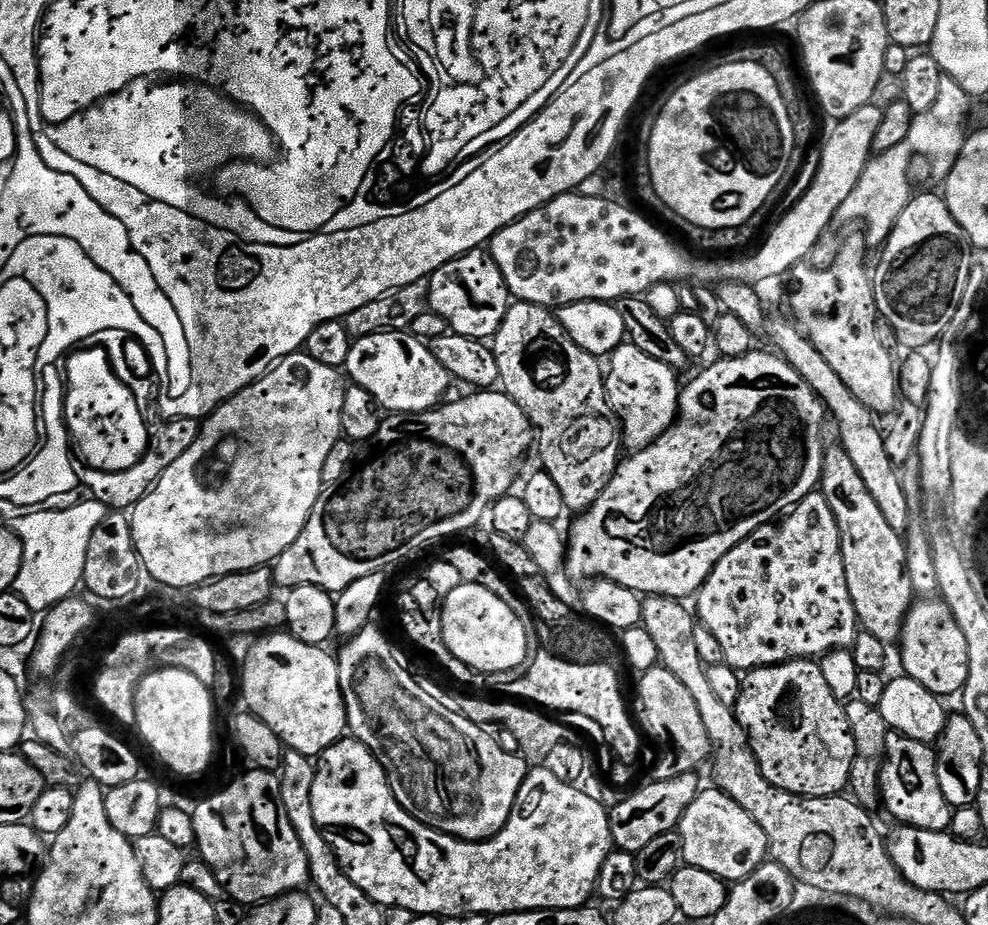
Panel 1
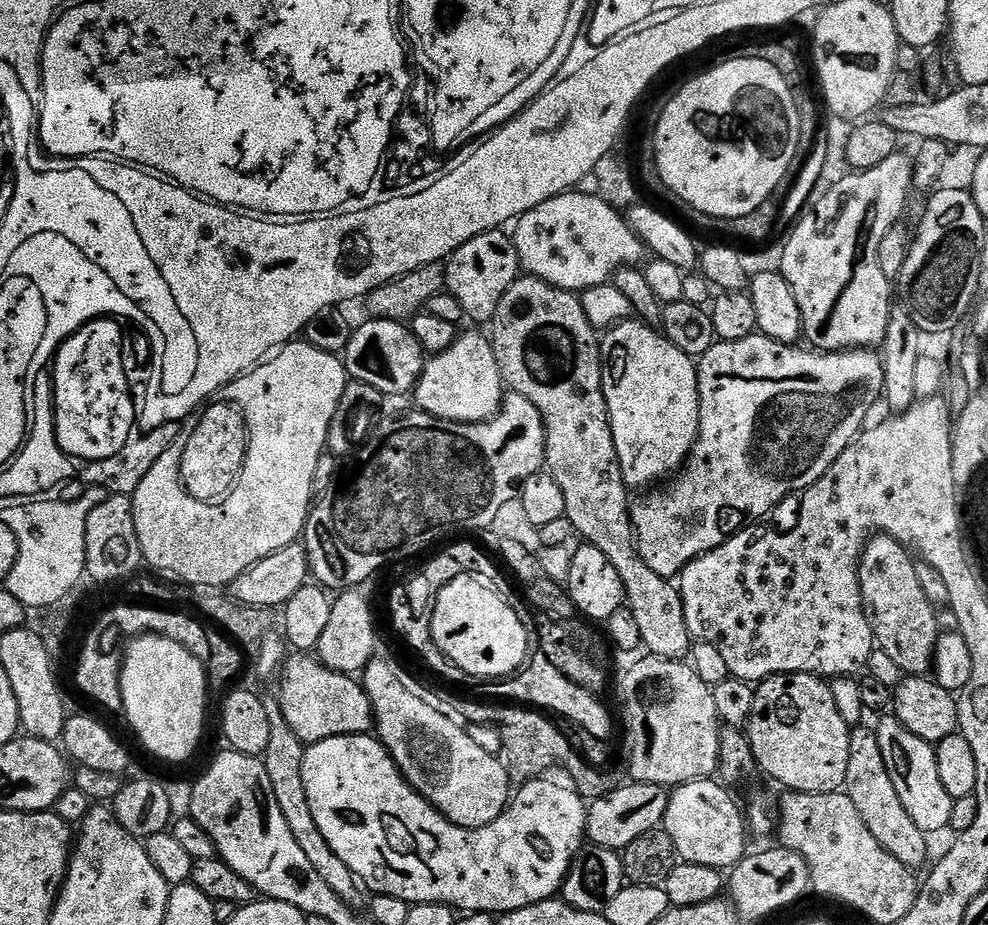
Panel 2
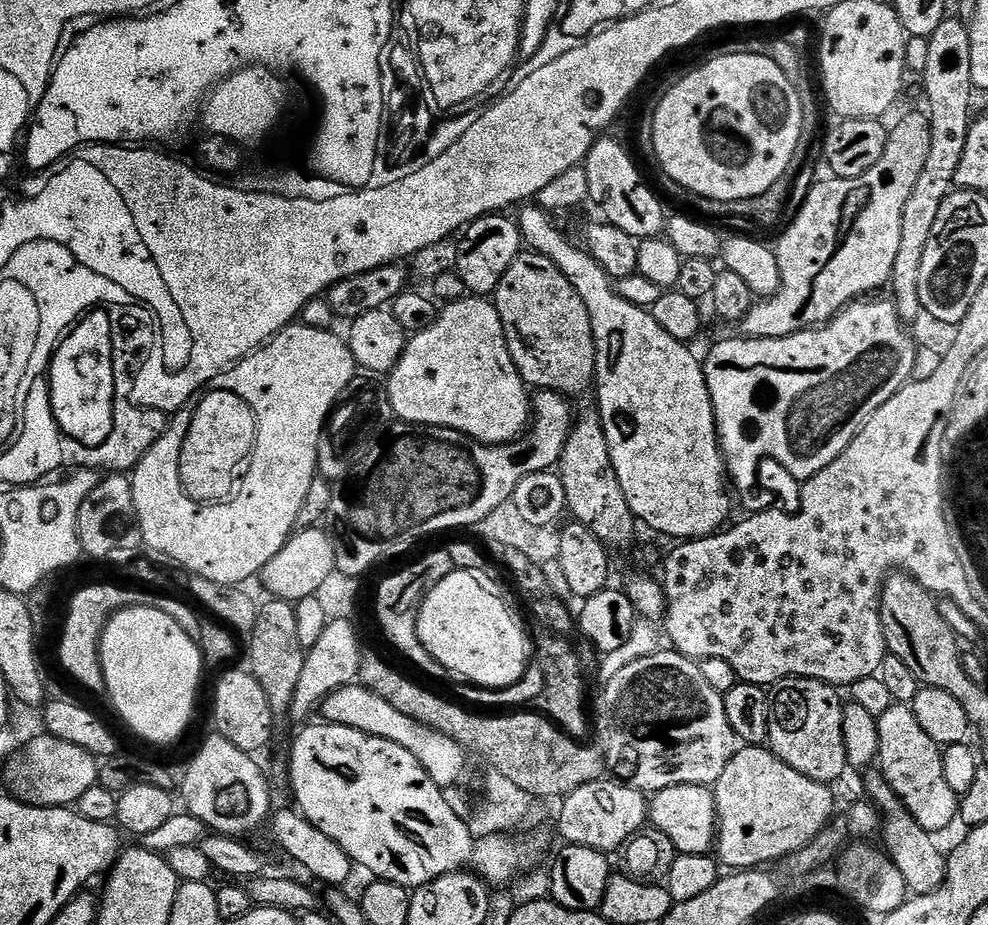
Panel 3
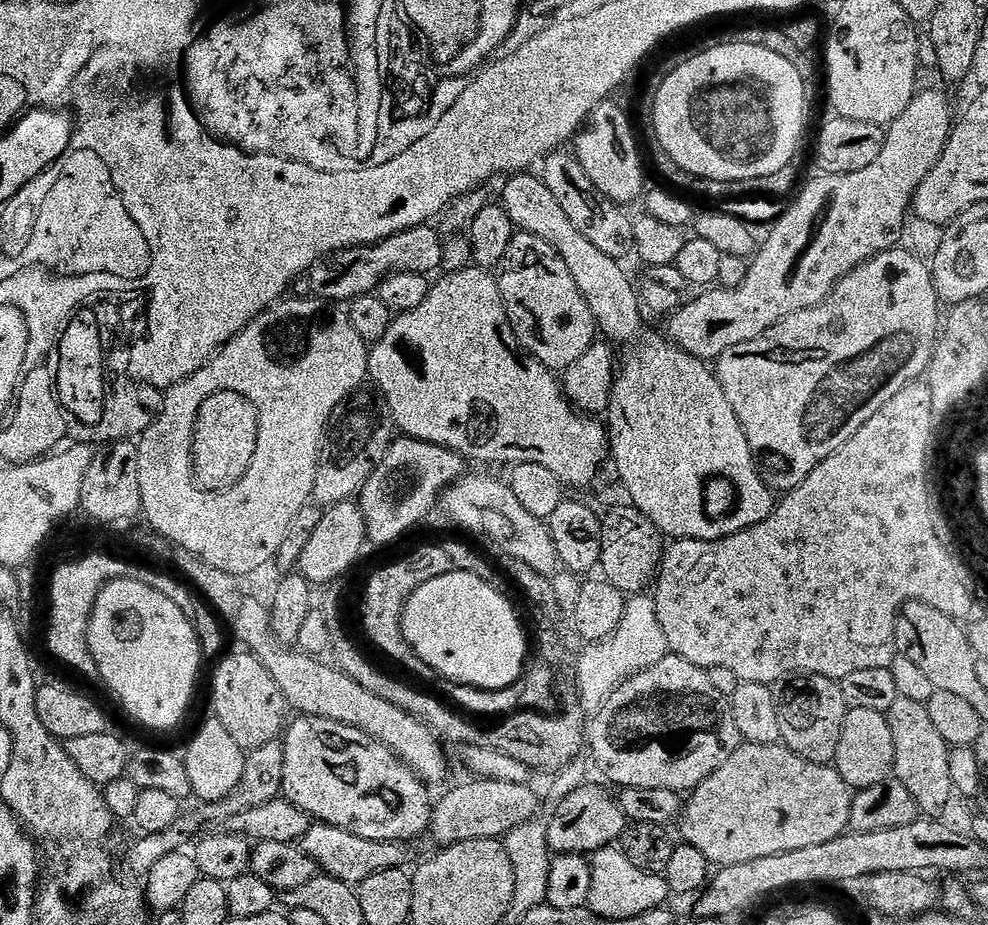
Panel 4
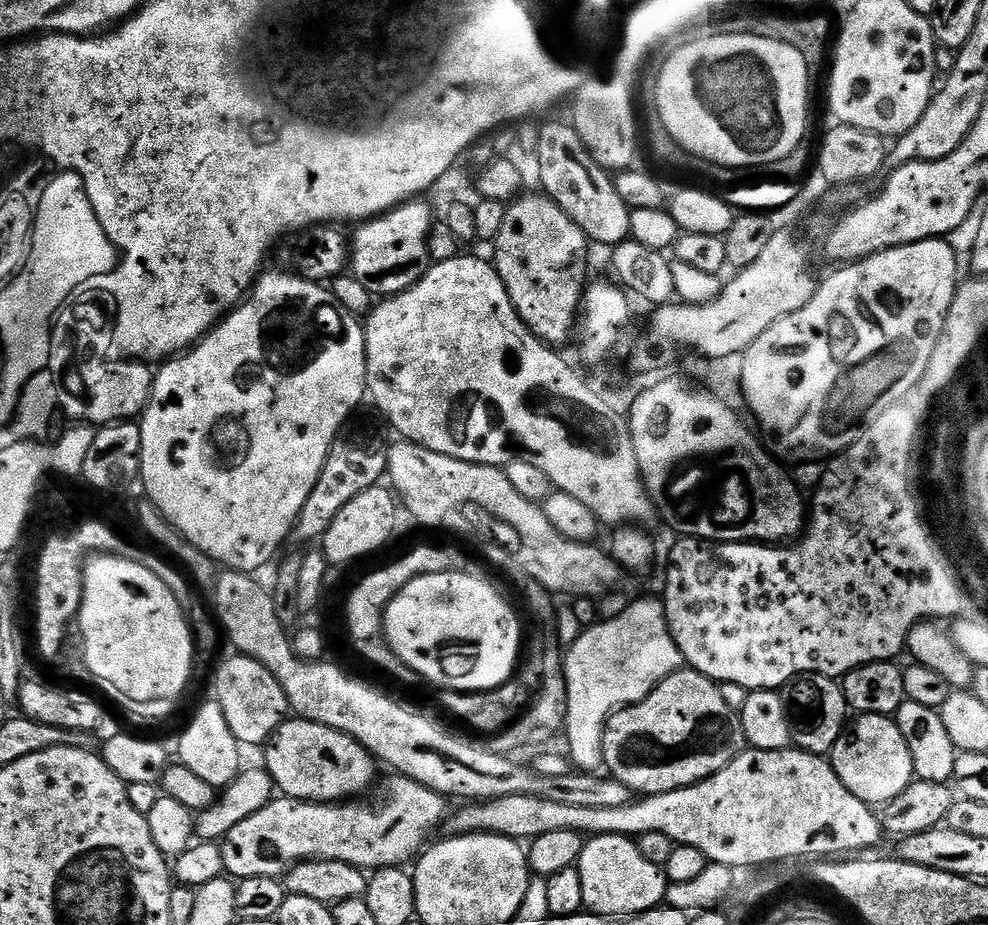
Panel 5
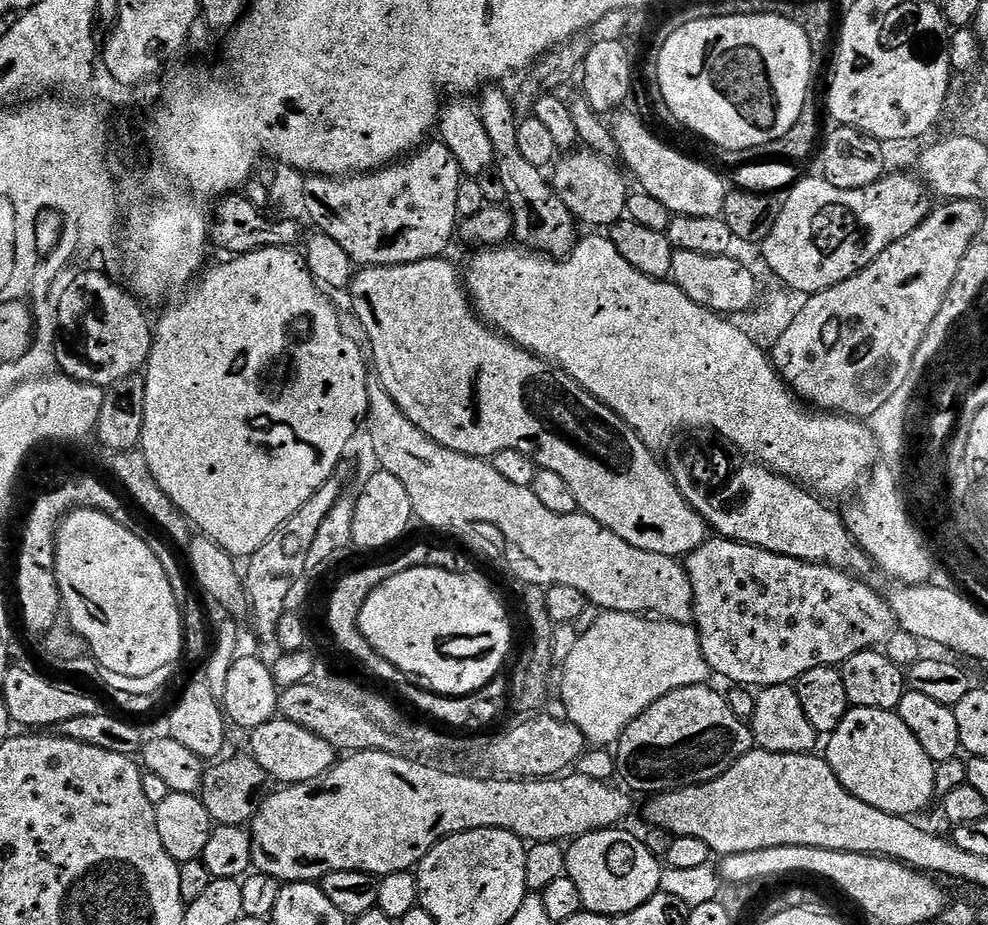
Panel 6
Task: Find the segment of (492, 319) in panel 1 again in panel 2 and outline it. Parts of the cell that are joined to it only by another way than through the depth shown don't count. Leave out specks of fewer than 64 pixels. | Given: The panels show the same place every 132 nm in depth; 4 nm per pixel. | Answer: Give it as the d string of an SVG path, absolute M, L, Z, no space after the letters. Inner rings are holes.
M507 231L483 232L462 247L457 248L446 261L444 282L447 292L458 300L465 317L471 320L491 321L498 310L498 302L502 302L502 294L510 290L510 286L521 275L522 269L518 250L514 246L511 235Z

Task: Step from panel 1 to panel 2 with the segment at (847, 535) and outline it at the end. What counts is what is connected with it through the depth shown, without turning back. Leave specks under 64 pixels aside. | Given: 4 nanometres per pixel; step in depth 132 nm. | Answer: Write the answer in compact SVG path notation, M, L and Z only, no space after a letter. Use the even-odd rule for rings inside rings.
M883 534L873 535L868 543L864 545L864 552L860 555L860 597L864 603L864 613L868 619L868 627L871 635L874 637L875 643L878 645L879 651L890 654L891 660L899 666L901 673L910 676L924 676L925 673L927 673L927 668L929 671L929 669L933 667L936 654L936 641L939 640L942 635L942 627L940 628L939 622L936 621L937 609L926 598L926 593L924 593L921 584L918 582L918 574L914 570L913 559L913 553L909 551L905 545L901 544L899 540L896 540L892 536L885 536Z

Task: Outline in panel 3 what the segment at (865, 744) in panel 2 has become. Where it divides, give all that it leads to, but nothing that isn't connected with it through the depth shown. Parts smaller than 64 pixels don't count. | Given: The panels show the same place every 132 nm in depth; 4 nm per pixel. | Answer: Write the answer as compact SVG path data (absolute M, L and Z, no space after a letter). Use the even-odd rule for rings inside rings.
M869 771L865 776L867 776L864 780L865 795L881 812L880 836L884 838L883 849L906 878L908 889L913 895L924 896L926 893L933 893L940 888L948 873L947 855L937 851L931 842L930 832L918 825L917 820L909 814L879 771Z

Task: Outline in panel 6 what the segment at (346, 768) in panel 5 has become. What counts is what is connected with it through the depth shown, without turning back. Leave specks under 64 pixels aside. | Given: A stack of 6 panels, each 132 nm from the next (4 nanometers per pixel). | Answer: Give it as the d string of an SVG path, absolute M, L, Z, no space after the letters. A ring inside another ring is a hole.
M283 718L271 720L251 729L250 736L252 736L250 755L258 762L258 766L262 766L262 770L266 770L266 774L273 781L281 780L279 783L284 786L316 780L338 762L337 749L332 748L330 742Z

